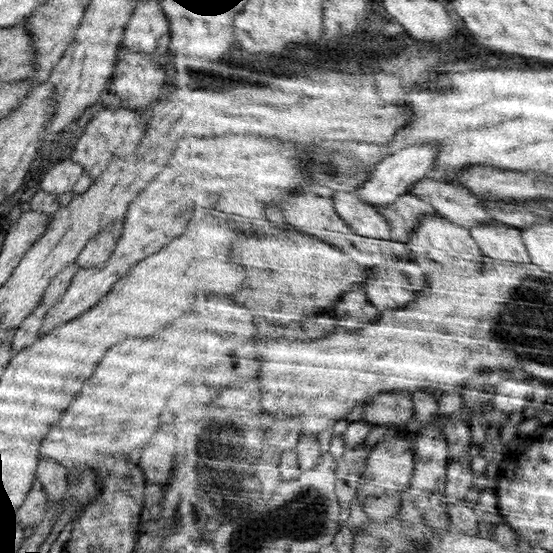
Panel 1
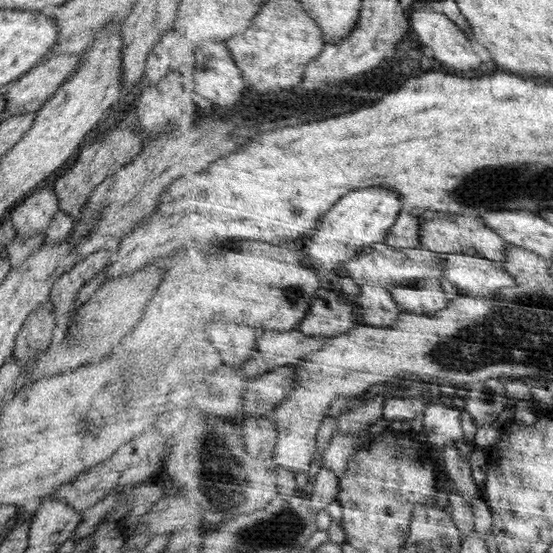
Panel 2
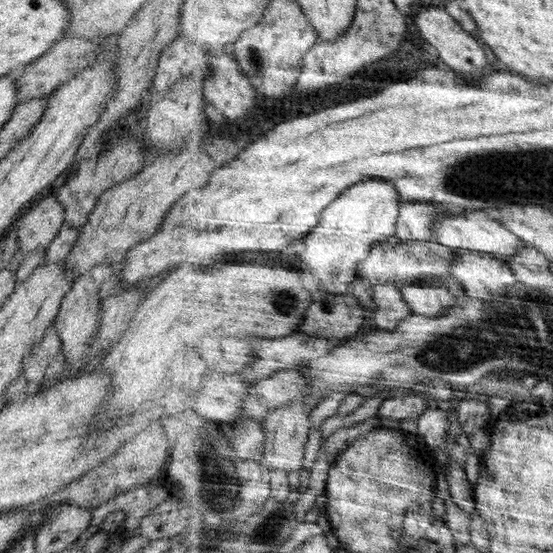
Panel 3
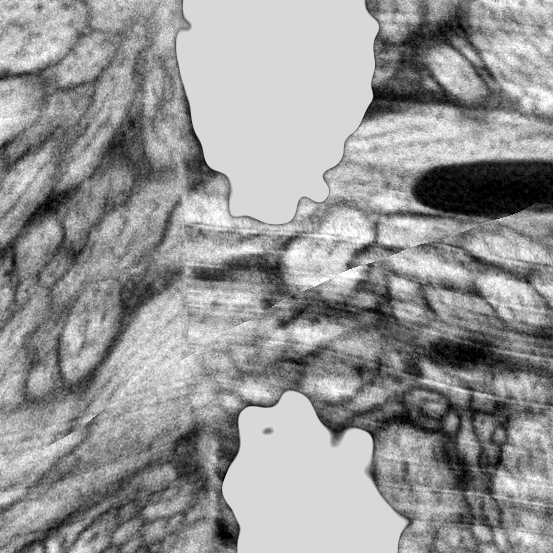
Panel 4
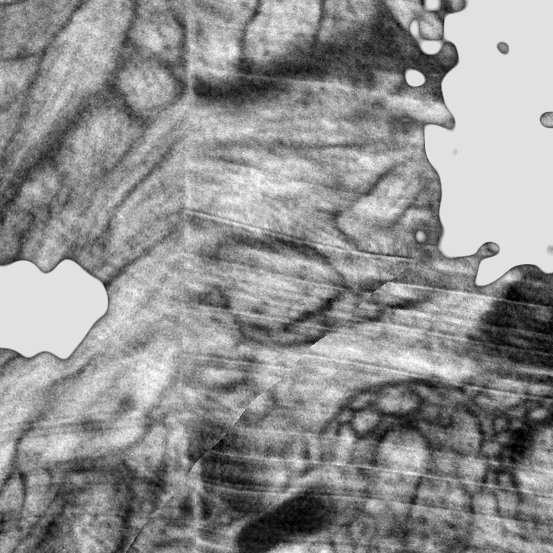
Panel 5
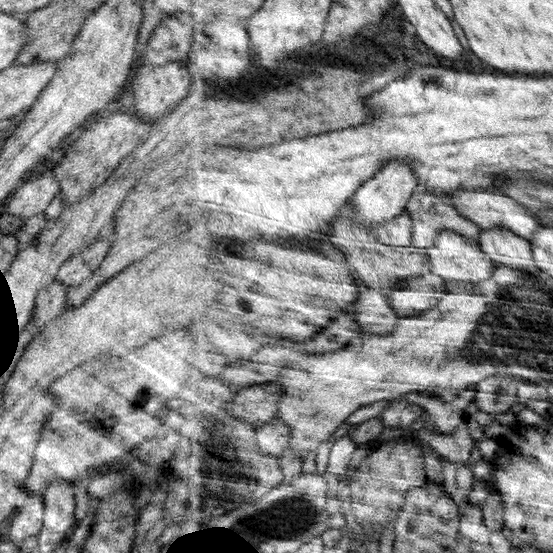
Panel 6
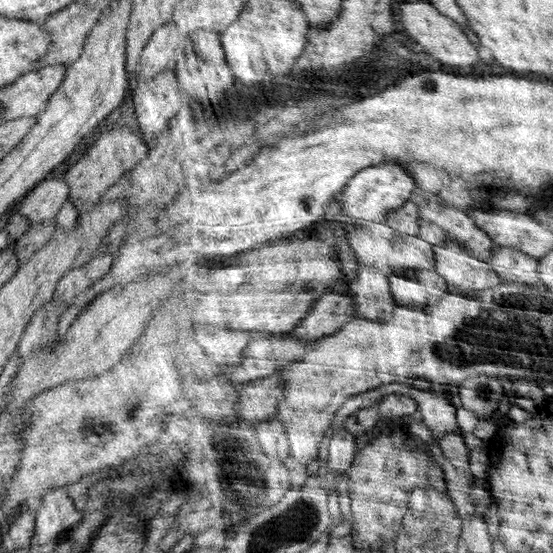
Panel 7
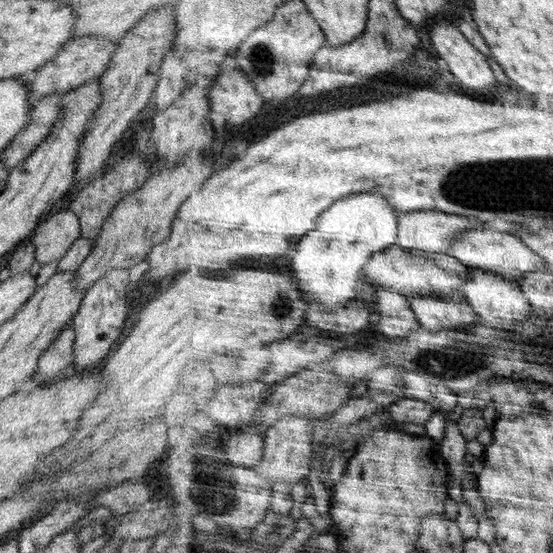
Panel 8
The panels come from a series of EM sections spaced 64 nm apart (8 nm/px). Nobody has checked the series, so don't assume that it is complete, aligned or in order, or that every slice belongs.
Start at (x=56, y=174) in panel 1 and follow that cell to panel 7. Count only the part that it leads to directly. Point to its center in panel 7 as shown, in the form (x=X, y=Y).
(x=41, y=205)

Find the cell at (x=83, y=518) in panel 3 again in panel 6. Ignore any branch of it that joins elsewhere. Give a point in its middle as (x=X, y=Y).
(x=60, y=498)

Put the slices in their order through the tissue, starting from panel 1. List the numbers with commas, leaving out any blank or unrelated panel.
1, 5, 6, 7, 2, 3, 8, 4

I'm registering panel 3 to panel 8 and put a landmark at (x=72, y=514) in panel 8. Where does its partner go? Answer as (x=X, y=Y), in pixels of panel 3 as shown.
(x=87, y=520)

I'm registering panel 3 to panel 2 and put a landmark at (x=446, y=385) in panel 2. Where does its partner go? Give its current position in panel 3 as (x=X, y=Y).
(x=440, y=386)

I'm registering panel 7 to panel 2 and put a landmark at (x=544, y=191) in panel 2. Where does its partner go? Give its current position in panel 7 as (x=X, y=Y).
(x=547, y=198)

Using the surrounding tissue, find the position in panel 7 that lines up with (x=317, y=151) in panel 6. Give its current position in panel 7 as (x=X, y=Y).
(x=307, y=149)

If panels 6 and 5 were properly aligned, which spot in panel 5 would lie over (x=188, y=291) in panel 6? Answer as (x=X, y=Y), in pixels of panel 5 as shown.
(x=173, y=295)

